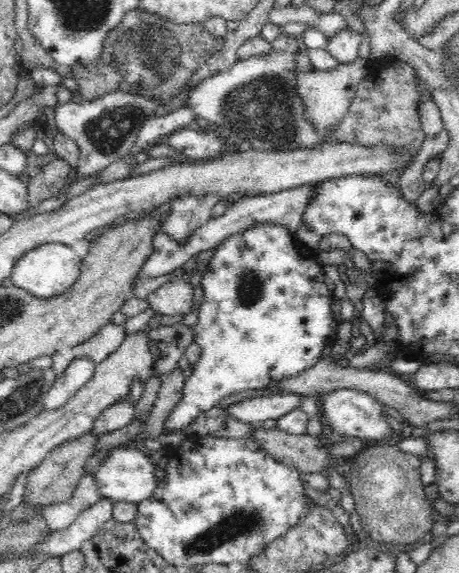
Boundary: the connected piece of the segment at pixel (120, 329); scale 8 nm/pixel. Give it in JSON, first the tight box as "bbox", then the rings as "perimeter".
{"bbox":[73,321,126,362],"perimeter":[[[111,321],[104,325],[95,336],[91,336],[91,338],[84,341],[84,343],[73,347],[73,359],[89,357],[92,361],[101,362],[116,348],[122,345],[124,338],[126,338],[124,325],[118,326]]]}

